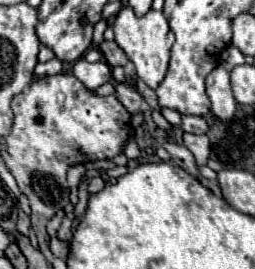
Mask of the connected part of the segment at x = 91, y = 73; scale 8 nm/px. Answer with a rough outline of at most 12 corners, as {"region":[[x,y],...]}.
{"region":[[80,58],[72,72],[88,90],[110,82],[104,60],[90,64]]}

